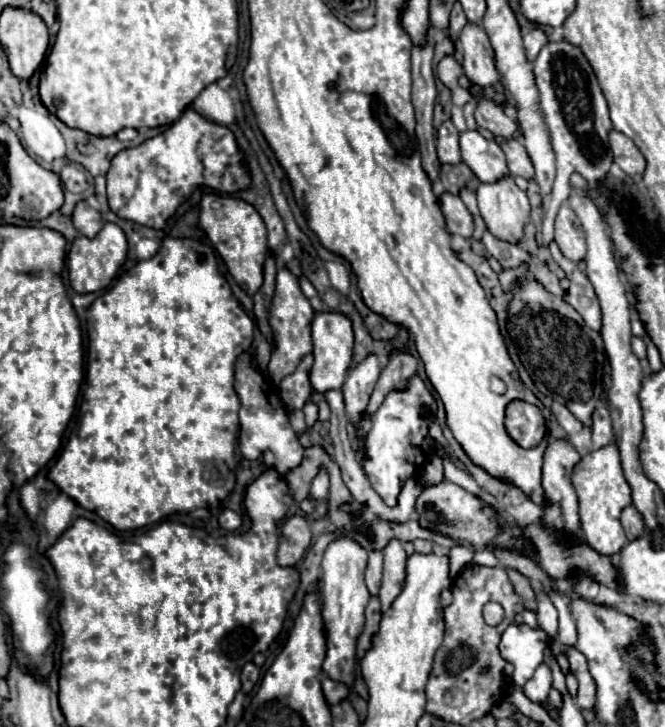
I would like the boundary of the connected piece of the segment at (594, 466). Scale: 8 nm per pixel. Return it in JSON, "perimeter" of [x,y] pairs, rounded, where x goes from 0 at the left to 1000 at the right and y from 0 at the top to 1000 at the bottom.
{"perimeter":[[[916,609],[916,615],[904,615],[898,620],[883,623],[862,645],[862,670],[871,681],[871,711],[880,744],[907,763],[931,761],[934,752],[943,747],[937,733],[931,708],[934,703],[949,695],[949,670],[937,656],[934,634],[928,626],[928,609]]]}

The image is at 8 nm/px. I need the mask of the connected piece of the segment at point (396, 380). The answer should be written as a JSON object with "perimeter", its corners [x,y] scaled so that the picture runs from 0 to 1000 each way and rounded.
{"perimeter":[[[591,486],[579,510],[573,513],[558,552],[549,563],[549,576],[558,576],[561,568],[570,563],[570,557],[576,554],[579,543],[585,543],[585,538],[603,538],[603,532],[615,530],[615,521],[627,513],[627,494],[612,488],[612,486]]]}

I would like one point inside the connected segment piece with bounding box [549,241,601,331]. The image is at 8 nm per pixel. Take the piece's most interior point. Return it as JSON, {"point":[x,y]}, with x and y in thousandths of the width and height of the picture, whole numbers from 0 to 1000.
{"point":[872,406]}

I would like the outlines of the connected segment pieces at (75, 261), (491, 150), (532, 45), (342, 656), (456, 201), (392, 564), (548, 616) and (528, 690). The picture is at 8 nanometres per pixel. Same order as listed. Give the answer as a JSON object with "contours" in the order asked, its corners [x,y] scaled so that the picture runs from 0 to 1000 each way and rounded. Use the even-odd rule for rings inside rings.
{"contours":[[[[158,307],[143,329],[119,323],[110,331],[104,351],[101,351],[104,384],[107,384],[110,398],[116,403],[137,403],[137,400],[149,400],[149,398],[161,395],[170,387],[170,381],[176,378],[179,367],[188,362],[188,354],[191,354],[191,326],[188,326],[185,315],[173,307]]],[[[720,180],[693,183],[693,216],[723,252],[744,252],[753,241],[765,241],[759,210],[753,202],[729,191]]],[[[811,37],[798,40],[798,43],[789,48],[789,67],[792,67],[795,84],[802,84],[802,81],[808,78],[811,67],[814,67],[820,59],[823,59],[823,48],[820,48]]],[[[513,739],[495,747],[486,774],[483,774],[483,816],[489,827],[486,838],[486,868],[492,882],[492,898],[486,909],[486,923],[510,939],[519,939],[531,945],[534,934],[534,890],[537,890],[537,873],[543,873],[543,862],[549,860],[549,835],[558,824],[549,799],[546,785],[552,780],[552,758],[537,750],[531,741]]],[[[666,265],[660,276],[663,276],[663,290],[669,296],[675,320],[693,323],[693,326],[708,326],[714,307],[711,307],[711,296],[705,293],[705,287],[693,276],[693,271],[681,268],[681,265]]],[[[591,741],[579,755],[579,774],[576,774],[576,799],[573,799],[573,838],[585,835],[591,824],[597,821],[597,813],[603,813],[603,802],[609,802],[609,758],[603,744]]],[[[808,810],[808,851],[811,851],[811,862],[826,871],[826,876],[838,873],[838,838],[832,835],[829,824],[823,821],[823,816],[817,810]]],[[[814,912],[805,923],[805,928],[789,939],[786,945],[786,953],[805,964],[805,967],[814,967],[823,961],[826,956],[826,948],[829,948],[829,920],[823,912]]]]}

